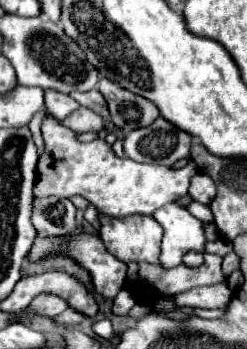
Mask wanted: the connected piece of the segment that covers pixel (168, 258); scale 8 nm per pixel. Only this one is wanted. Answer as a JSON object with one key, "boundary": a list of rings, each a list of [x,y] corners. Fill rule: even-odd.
{"boundary":[[[177,203],[163,205],[153,215],[157,223],[163,227],[163,253],[161,253],[161,265],[163,267],[175,267],[181,263],[181,257],[187,251],[201,251],[205,245],[205,225],[195,219],[185,207]]]}

